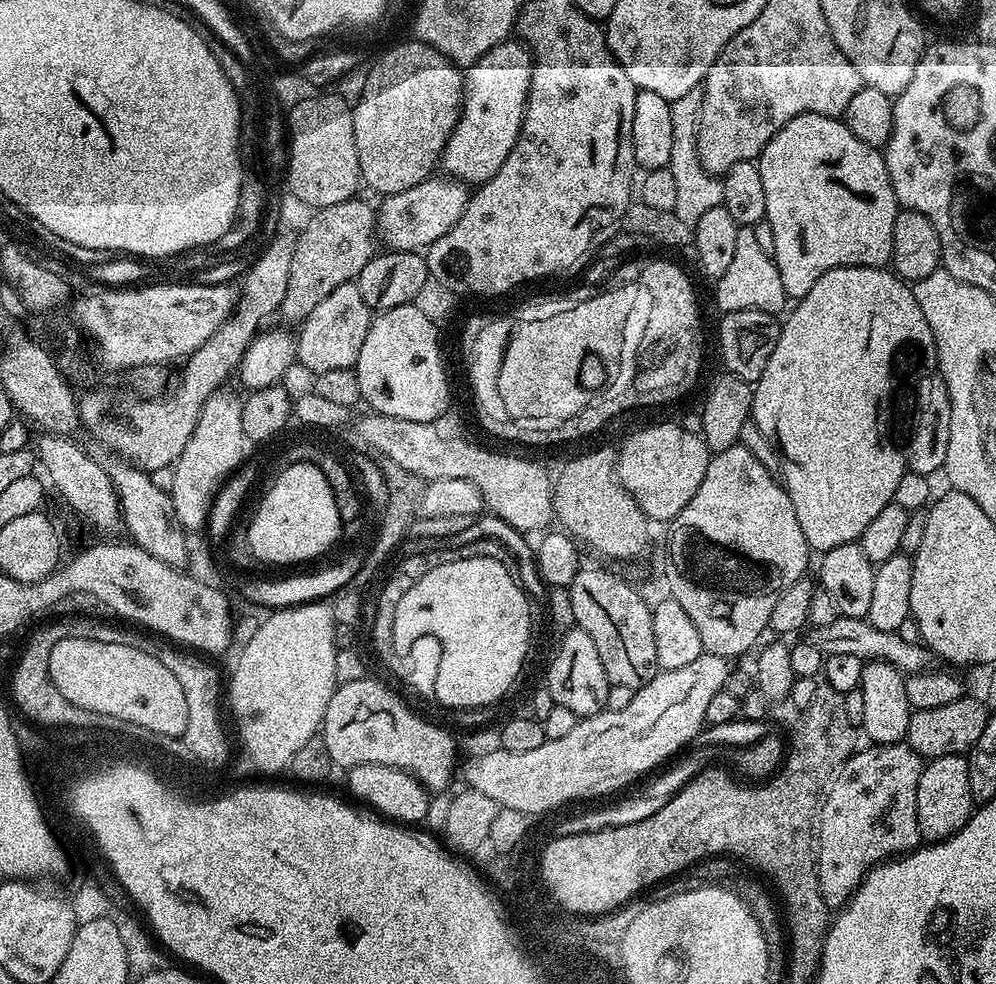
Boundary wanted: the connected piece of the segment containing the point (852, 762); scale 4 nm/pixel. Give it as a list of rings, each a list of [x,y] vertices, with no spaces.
[[[907,742],[872,744],[867,747],[853,752],[851,758],[832,777],[818,809],[818,827],[814,832],[816,877],[822,898],[832,910],[848,903],[848,899],[856,893],[856,887],[877,864],[914,852],[922,844],[916,795],[918,778],[922,774],[925,761]]]

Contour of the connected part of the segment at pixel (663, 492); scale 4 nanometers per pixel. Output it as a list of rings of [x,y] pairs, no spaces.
[[[679,423],[653,424],[639,431],[640,436],[630,440],[624,450],[624,460],[617,462],[616,472],[624,489],[638,502],[649,521],[671,522],[676,515],[698,494],[702,478],[706,478],[706,466],[710,459],[703,435],[695,436],[690,430],[681,428]]]

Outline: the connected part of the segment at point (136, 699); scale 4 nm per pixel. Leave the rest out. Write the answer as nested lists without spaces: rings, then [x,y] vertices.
[[[62,638],[62,642],[50,650],[49,674],[59,693],[75,708],[122,719],[144,732],[183,737],[186,697],[182,694],[182,685],[150,652],[125,644]]]

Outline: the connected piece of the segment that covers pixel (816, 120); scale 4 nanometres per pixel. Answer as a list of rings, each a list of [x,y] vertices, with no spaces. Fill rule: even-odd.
[[[803,112],[798,114],[798,118],[790,118],[790,122],[786,122],[786,126],[782,126],[782,130],[778,130],[778,134],[774,134],[774,138],[770,138],[770,142],[766,142],[766,146],[758,157],[758,163],[762,174],[762,187],[766,193],[766,225],[768,224],[769,230],[772,231],[770,251],[772,259],[778,266],[778,274],[782,274],[785,297],[805,296],[810,290],[810,286],[814,286],[814,282],[818,282],[818,278],[822,278],[822,274],[835,268],[884,268],[891,261],[892,247],[894,246],[894,222],[898,205],[894,186],[890,182],[890,174],[886,170],[884,153],[881,149],[872,148],[866,142],[862,142],[862,138],[854,138],[854,134],[850,134],[843,119],[823,116],[817,112]]]

